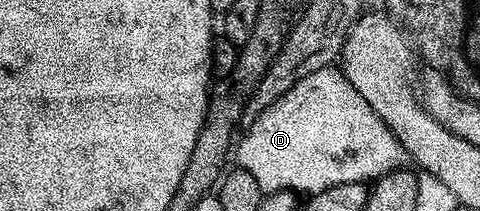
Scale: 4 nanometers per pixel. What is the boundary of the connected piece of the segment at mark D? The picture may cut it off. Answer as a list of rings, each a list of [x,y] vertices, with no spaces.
[[[332,65],[301,78],[280,101],[259,112],[255,119],[242,141],[237,142],[237,164],[255,177],[264,193],[292,190],[311,195],[333,185],[368,183],[393,170],[401,170],[410,159],[399,139],[380,121],[380,117],[376,117],[368,101],[352,88],[342,71]]]

